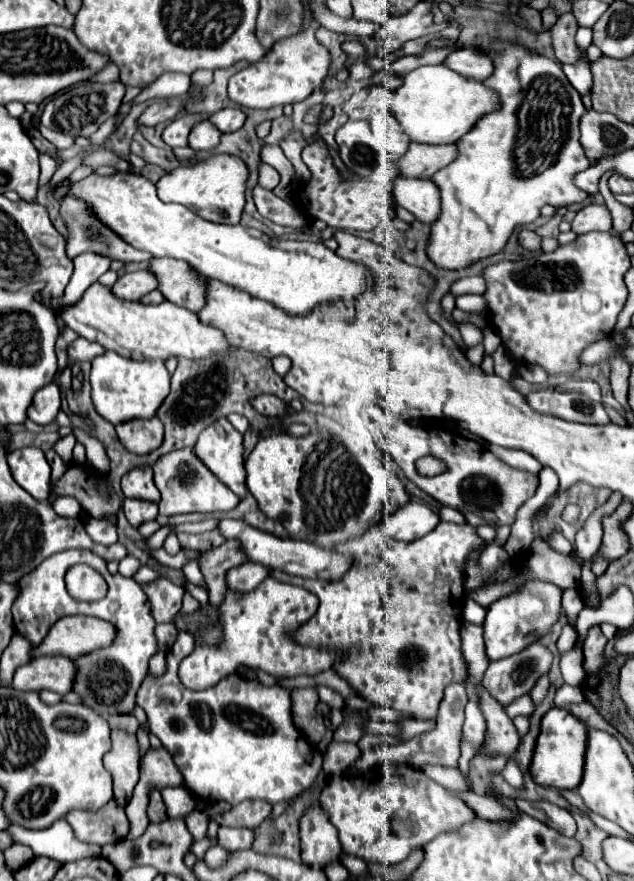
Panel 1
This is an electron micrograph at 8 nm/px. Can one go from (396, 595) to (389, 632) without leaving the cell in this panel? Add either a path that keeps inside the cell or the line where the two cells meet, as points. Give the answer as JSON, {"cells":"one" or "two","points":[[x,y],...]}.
{"cells":"one","points":[[395,630]]}

